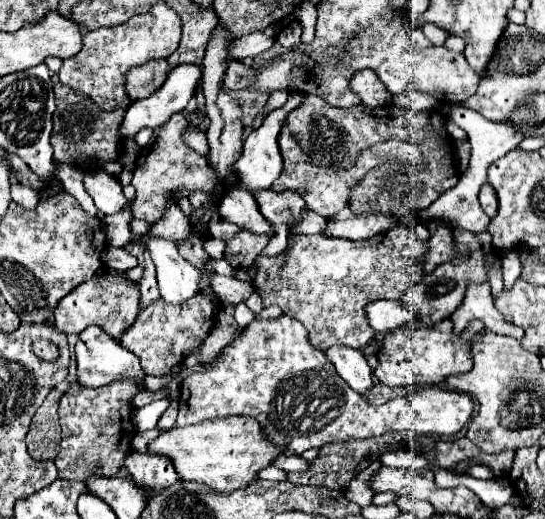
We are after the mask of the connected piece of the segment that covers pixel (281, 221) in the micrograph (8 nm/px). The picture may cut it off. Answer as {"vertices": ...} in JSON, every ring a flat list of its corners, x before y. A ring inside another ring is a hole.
{"vertices":[[264,189,264,191,258,191,254,197,258,201,260,213,274,227,274,237,270,239,270,245,264,249,264,253,278,255,286,247,286,239,288,239,288,233,292,231,292,227,310,209,306,207,306,201,294,191,274,193,272,189]]}

